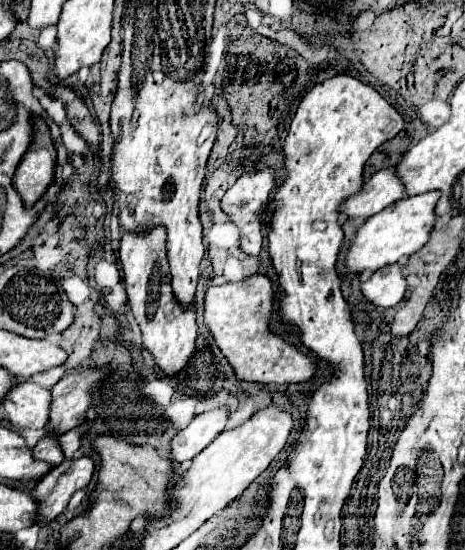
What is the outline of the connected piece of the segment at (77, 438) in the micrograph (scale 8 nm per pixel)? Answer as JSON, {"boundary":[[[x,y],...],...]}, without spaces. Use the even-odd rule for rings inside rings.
{"boundary":[[[86,421],[86,423],[82,423],[78,429],[70,429],[70,431],[62,433],[60,445],[62,445],[62,451],[64,451],[64,457],[66,457],[66,459],[72,459],[74,453],[82,447],[82,439],[84,439],[84,435],[88,433],[90,425],[92,425],[92,423]]]}

